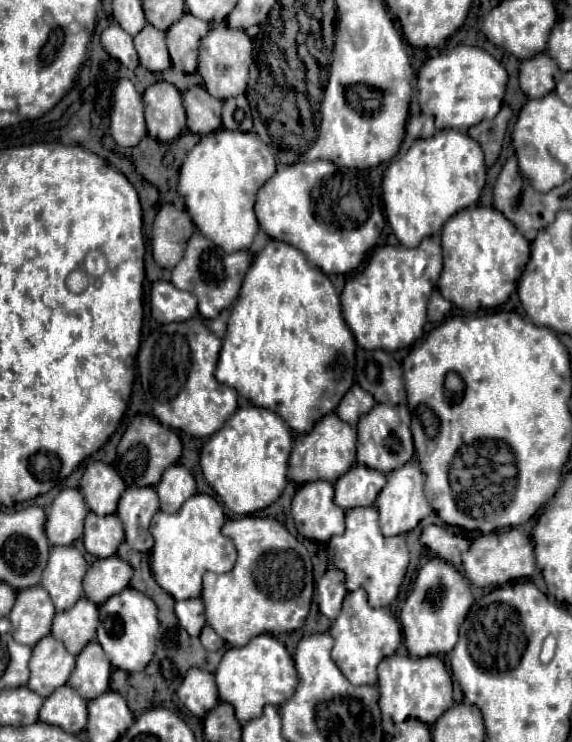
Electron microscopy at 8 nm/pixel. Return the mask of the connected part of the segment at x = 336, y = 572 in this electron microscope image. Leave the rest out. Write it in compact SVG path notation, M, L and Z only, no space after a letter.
M327 569L327 573L317 581L317 605L323 615L335 619L341 611L341 603L347 595L345 573L341 569Z

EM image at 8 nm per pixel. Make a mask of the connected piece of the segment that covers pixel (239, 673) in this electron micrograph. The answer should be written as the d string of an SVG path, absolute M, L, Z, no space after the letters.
M257 635L245 647L233 647L223 655L215 671L215 681L219 699L231 703L237 713L237 719L241 721L241 725L245 725L247 721L261 717L267 703L283 705L285 701L289 701L289 697L293 697L293 689L297 685L297 671L291 655L277 637Z

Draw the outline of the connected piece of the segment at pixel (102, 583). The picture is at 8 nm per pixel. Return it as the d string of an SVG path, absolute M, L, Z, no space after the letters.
M117 555L107 557L107 559L97 559L83 581L83 589L85 589L85 597L89 597L89 601L101 605L105 603L113 593L121 593L121 589L125 589L131 581L133 569L127 561L119 559Z

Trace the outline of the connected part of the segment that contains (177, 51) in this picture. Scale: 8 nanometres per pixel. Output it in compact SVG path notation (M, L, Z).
M185 13L167 31L167 47L173 67L183 73L193 73L197 69L197 49L201 37L209 31L209 23Z

